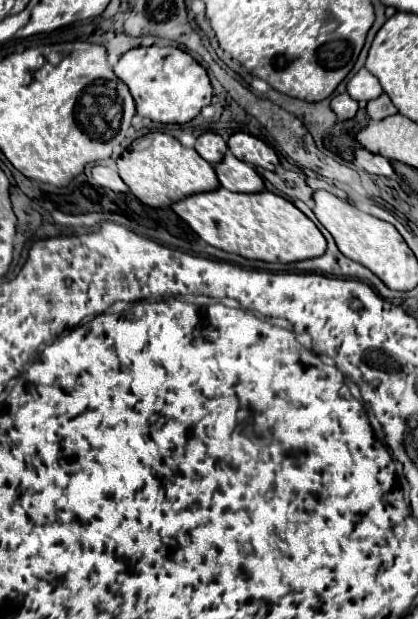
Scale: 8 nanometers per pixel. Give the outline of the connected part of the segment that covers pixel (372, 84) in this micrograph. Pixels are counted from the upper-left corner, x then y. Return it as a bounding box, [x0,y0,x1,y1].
[348,69,382,101]

